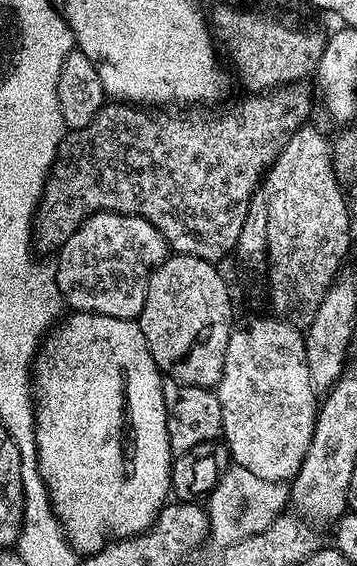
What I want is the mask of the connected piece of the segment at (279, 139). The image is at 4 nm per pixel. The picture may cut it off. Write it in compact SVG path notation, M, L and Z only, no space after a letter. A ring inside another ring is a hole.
M309 82L288 83L270 93L262 93L257 97L246 97L242 103L242 111L226 111L219 119L214 119L210 124L201 123L198 119L185 119L182 115L169 115L166 109L147 109L142 105L131 105L125 101L110 101L98 112L98 116L92 120L84 129L70 131L63 138L62 144L58 147L58 156L55 157L53 165L50 166L50 176L46 178L46 184L42 190L42 196L38 207L34 211L34 233L32 243L39 252L57 252L59 247L80 229L82 220L97 211L115 211L121 215L135 215L141 219L147 219L151 225L164 237L167 248L171 252L180 255L191 255L201 259L219 261L227 254L233 252L236 241L240 237L240 229L244 225L244 217L248 214L250 198L259 190L264 176L276 161L282 146L294 131L298 130L311 117L310 115L310 86Z

